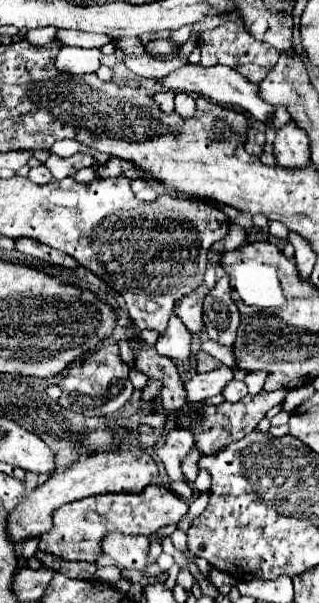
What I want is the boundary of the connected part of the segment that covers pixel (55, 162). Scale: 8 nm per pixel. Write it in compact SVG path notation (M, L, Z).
M82 152L70 156L70 158L60 158L60 156L56 156L56 154L50 154L50 158L46 160L46 166L48 166L48 170L52 172L52 176L60 180L60 178L72 176L72 174L74 174L76 170L80 170L80 168L98 166L98 160L96 160L94 156L82 154Z

